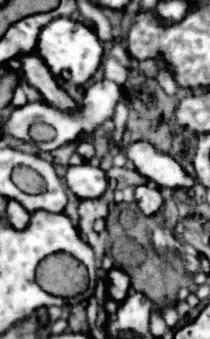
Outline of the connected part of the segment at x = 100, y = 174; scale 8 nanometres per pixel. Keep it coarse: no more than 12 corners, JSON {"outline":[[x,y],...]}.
{"outline":[[90,162],[70,166],[66,184],[80,200],[108,188],[104,170]]}

